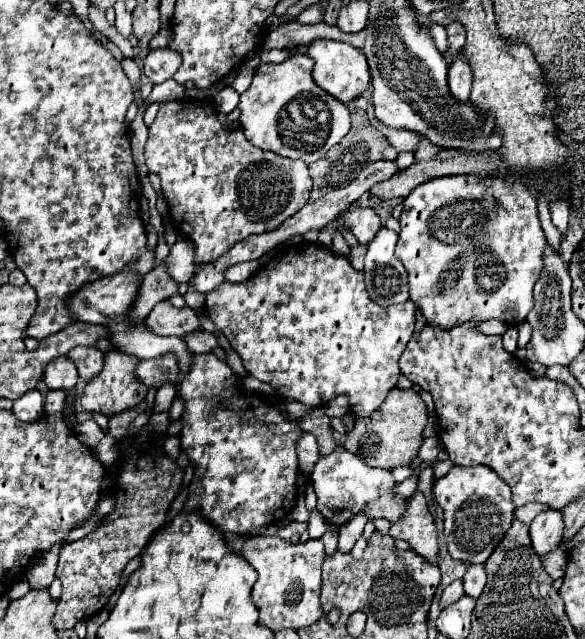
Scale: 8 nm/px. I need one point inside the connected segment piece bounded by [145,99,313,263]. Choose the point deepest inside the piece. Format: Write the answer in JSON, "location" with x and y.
{"location":[220,189]}

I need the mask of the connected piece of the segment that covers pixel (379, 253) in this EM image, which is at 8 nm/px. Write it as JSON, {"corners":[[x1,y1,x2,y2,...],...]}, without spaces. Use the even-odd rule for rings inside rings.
{"corners":[[383,227,377,233,377,237,367,245,367,257,363,269,365,285,369,297,381,307,405,303,409,299,407,271,393,253,395,243,397,243,397,233]]}

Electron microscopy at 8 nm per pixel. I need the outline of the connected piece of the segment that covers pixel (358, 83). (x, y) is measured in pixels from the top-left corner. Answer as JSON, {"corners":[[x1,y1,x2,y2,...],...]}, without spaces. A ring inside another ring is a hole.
{"corners":[[317,39,309,45,309,53,311,59,315,59,315,67,313,67,313,79,319,87,323,87,329,95,333,95,335,99,339,99,341,103,351,103,353,99,361,97,371,83,371,75,367,69,367,59,363,55,361,49,349,45,349,43,341,43,341,41,323,41]]}

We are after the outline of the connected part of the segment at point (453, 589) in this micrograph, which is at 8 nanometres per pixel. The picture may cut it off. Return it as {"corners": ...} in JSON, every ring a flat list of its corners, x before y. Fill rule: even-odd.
{"corners":[[461,579,459,581,453,581,449,587,445,587,443,595,441,595,441,607,449,607,451,603,455,603,457,599,461,599,465,593,463,593,463,583]]}

